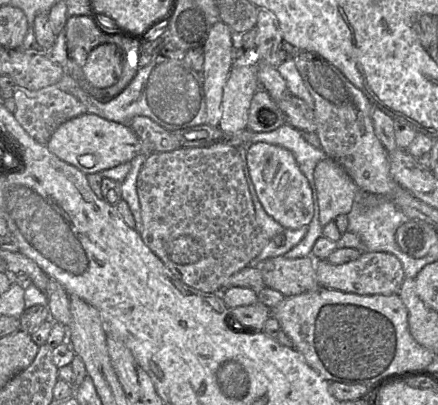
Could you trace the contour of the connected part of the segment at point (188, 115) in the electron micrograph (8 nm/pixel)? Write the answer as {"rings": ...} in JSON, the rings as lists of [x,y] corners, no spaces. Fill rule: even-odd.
{"rings":[[[156,57],[148,65],[140,67],[129,85],[111,100],[100,100],[84,91],[78,84],[64,92],[76,97],[86,107],[87,113],[122,124],[130,125],[135,116],[148,117],[168,131],[206,124],[205,75],[203,82],[202,72],[194,70],[184,59]]]}

